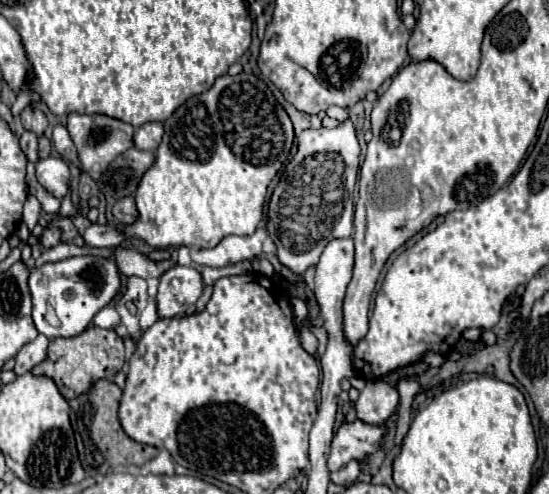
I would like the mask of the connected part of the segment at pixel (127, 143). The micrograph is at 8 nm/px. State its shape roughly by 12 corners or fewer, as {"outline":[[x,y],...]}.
{"outline":[[71,113],[67,129],[97,181],[133,147],[135,127],[107,115]]}

